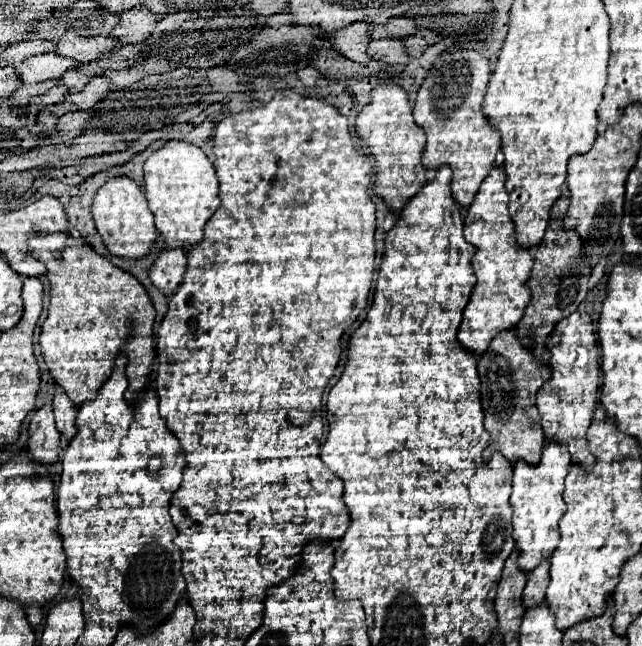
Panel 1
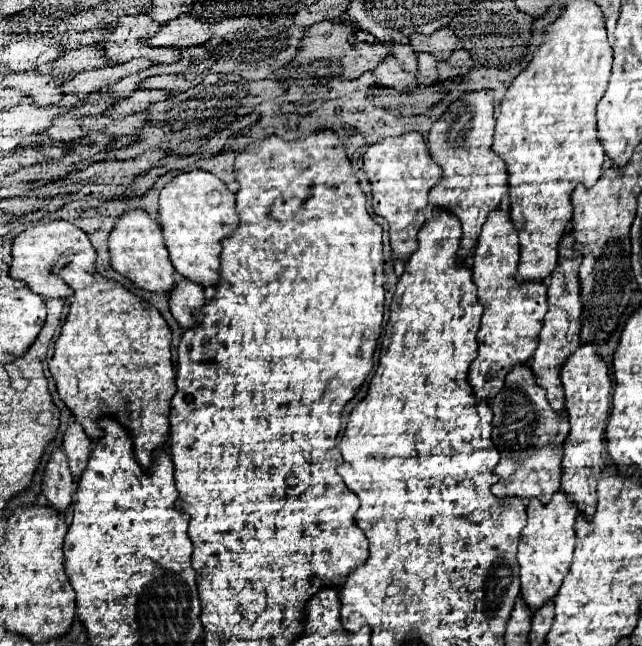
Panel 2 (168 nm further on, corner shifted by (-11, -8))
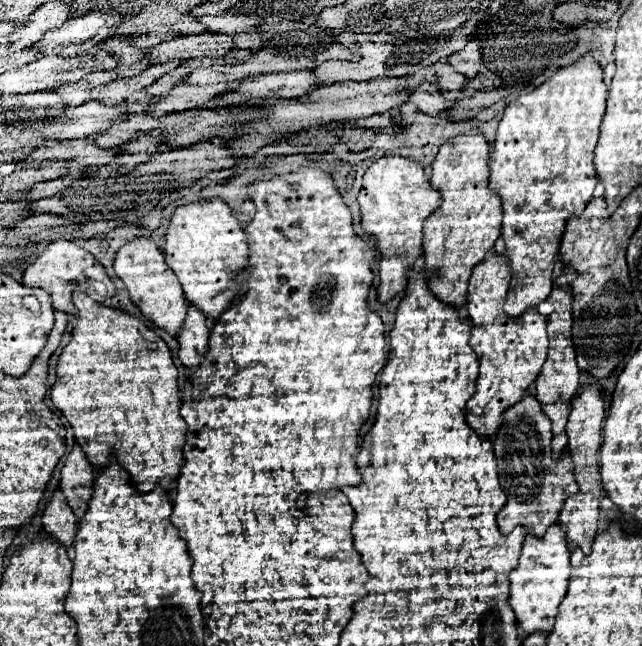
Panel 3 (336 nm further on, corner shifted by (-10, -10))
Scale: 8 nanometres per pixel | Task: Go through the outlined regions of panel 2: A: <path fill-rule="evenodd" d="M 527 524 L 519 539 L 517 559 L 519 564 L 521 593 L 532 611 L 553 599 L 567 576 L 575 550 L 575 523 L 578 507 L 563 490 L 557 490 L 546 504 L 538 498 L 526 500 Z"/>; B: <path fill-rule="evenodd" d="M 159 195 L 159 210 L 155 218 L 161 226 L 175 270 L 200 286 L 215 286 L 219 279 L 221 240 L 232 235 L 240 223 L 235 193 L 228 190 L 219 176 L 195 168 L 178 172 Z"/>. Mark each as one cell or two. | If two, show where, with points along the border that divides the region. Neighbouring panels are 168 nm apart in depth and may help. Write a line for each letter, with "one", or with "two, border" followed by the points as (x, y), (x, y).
A: one
B: one

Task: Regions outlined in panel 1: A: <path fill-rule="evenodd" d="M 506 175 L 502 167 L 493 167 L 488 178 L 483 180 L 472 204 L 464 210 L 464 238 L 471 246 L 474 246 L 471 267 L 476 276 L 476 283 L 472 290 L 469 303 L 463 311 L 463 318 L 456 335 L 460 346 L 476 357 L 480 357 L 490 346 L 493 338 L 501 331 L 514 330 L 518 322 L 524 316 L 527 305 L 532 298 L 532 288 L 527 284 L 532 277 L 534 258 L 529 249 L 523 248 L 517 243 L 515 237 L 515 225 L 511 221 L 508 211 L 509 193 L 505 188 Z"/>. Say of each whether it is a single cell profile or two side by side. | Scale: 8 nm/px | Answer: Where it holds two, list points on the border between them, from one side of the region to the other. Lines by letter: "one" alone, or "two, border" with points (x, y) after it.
A: one

